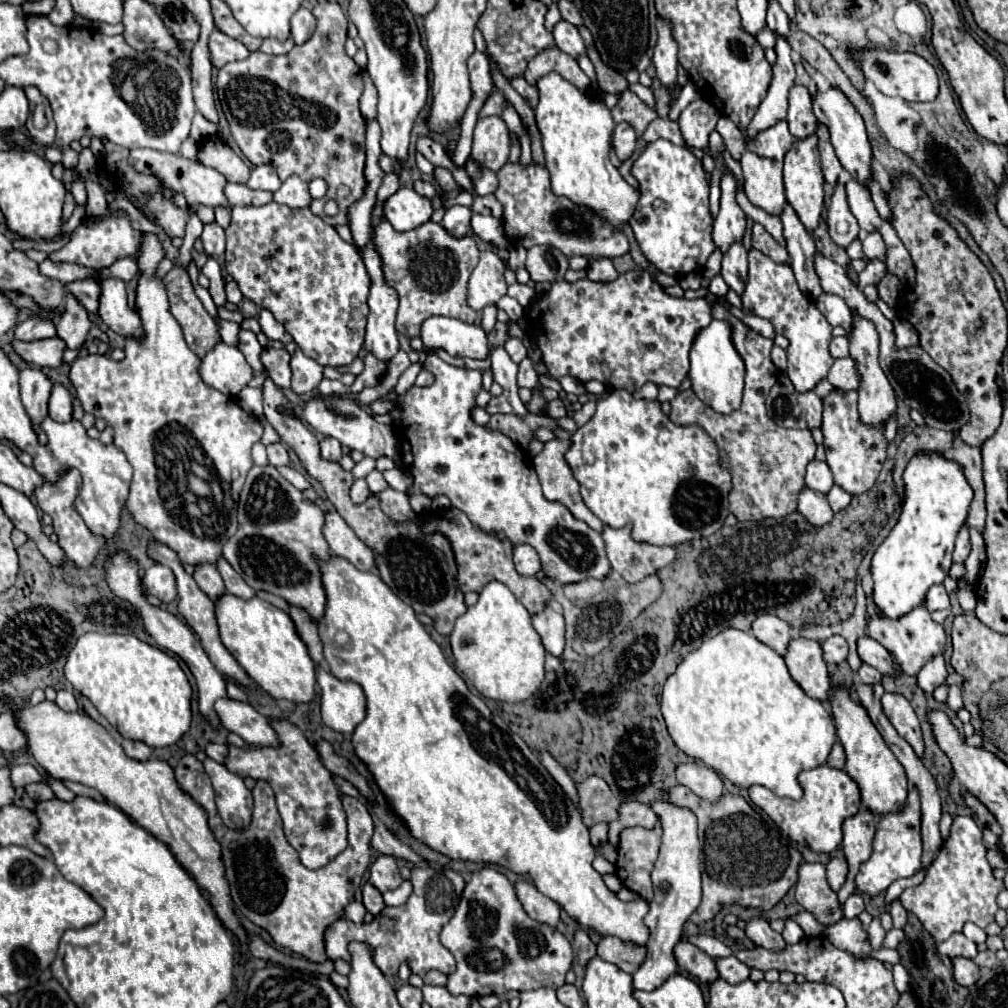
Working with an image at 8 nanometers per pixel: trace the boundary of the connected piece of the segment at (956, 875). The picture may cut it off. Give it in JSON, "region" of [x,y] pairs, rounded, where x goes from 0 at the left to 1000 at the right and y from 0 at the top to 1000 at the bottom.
{"region":[[[947,810],[941,829],[936,833],[934,845],[920,863],[918,873],[894,887],[896,901],[906,903],[918,923],[928,931],[928,935],[936,935],[945,925],[953,925],[959,913],[967,915],[973,921],[979,921],[979,917],[987,913],[987,907],[991,903],[987,893],[995,883],[995,873],[989,873],[985,869],[977,845],[975,823],[967,817],[967,813],[963,810]]]}

